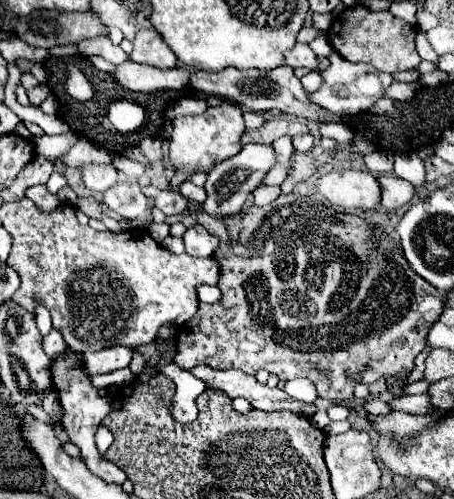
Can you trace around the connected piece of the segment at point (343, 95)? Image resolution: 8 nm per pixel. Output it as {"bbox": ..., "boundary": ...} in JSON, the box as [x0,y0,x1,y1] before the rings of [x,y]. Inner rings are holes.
{"bbox":[311,53,395,115],"boundary":[[[333,53],[331,55],[331,65],[327,71],[323,71],[323,87],[311,95],[311,101],[329,109],[331,113],[337,115],[359,115],[369,111],[381,97],[385,97],[387,89],[395,83],[393,75],[383,73],[379,69],[375,69],[373,65],[365,65],[365,63],[351,63],[345,61],[341,55]]]}

